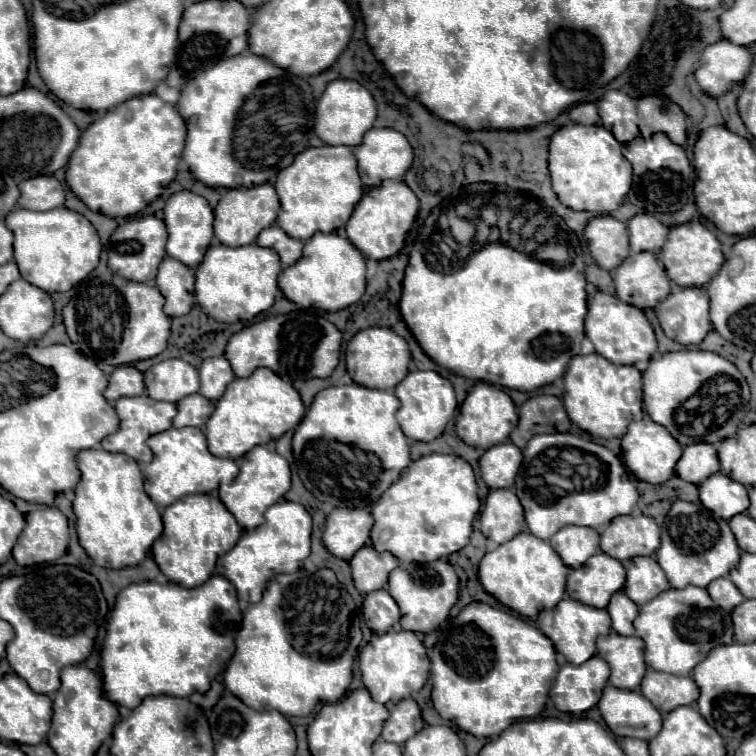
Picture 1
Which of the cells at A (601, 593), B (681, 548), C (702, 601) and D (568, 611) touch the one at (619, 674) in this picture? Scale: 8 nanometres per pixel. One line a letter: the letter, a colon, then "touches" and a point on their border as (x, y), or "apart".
A: apart
B: apart
C: touches (643, 649)
D: touches (598, 638)

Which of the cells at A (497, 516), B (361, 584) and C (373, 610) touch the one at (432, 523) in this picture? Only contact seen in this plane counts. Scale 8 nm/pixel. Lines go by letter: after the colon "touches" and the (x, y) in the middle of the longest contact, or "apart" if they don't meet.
A: touches (477, 513)
B: touches (387, 551)
C: apart

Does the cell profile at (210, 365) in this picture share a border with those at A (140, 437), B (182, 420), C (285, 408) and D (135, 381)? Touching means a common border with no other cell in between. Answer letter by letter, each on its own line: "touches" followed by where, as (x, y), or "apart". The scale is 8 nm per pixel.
A: apart
B: touches (207, 397)
C: touches (223, 390)
D: apart

